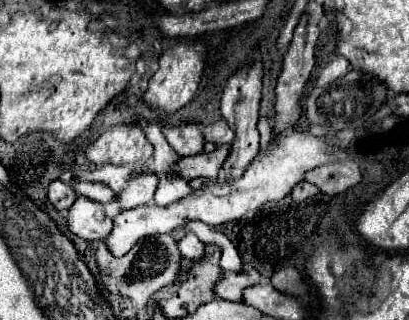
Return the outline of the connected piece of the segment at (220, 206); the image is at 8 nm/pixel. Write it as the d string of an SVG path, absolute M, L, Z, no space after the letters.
M259 119L259 133L261 133L261 147L259 155L249 163L245 173L237 179L225 179L223 183L205 183L201 189L189 193L177 203L171 203L167 207L159 205L143 205L137 209L121 211L113 219L113 231L105 237L105 245L111 251L113 257L121 257L131 251L131 247L147 239L151 235L163 235L163 233L173 233L177 229L183 229L189 221L203 221L207 225L223 225L229 221L241 219L247 211L253 211L261 207L267 201L279 201L285 195L291 193L293 185L303 181L303 173L309 169L315 169L325 163L333 163L335 159L325 153L327 149L327 137L311 137L303 135L297 131L283 130L273 143L273 129L268 125L268 119Z

